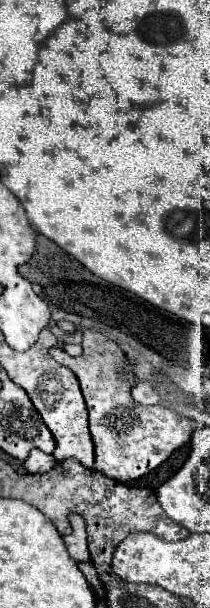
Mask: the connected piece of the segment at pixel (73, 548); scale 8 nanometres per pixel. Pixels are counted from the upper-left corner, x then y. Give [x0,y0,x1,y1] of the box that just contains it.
[63,515,89,561]

